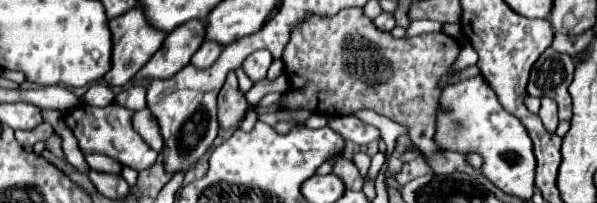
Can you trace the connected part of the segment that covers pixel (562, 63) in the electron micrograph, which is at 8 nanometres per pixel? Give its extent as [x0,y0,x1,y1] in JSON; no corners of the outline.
[527,47,573,119]

